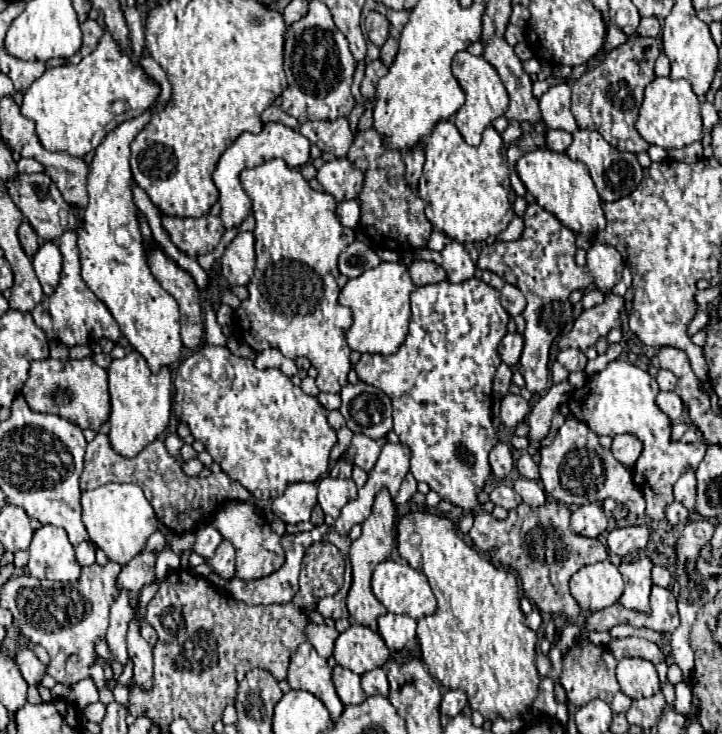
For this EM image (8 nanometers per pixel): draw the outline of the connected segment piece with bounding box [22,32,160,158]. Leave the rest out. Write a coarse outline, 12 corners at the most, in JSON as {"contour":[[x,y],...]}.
{"contour":[[110,32],[24,94],[46,150],[84,156],[160,86]]}

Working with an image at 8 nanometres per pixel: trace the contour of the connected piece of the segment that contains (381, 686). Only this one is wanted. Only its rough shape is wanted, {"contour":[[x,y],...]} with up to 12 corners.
{"contour":[[384,668],[362,674],[366,696],[388,696]]}

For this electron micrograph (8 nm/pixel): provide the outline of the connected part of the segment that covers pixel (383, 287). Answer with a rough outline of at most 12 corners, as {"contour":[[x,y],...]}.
{"contour":[[382,262],[348,280],[348,346],[394,354],[408,334],[408,268]]}

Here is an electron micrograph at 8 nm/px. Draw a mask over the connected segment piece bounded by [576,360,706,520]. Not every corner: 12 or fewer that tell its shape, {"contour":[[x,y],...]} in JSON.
{"contour":[[610,362],[576,392],[598,436],[634,434],[630,472],[646,516],[662,520],[672,486],[706,444],[670,438],[654,376]]}

